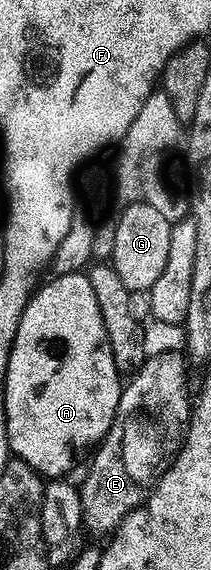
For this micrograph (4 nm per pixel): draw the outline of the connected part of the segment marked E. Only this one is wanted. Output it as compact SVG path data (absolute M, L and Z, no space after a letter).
M160 352L145 357L144 363L133 373L132 379L123 385L119 396L118 410L110 430L93 451L91 464L83 482L80 482L81 525L94 536L107 537L118 530L124 519L134 509L140 507L151 495L165 471L176 460L183 448L188 421L191 420L192 404L186 392L185 355L178 352Z

